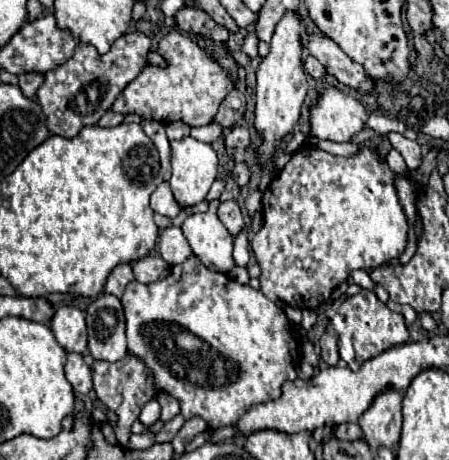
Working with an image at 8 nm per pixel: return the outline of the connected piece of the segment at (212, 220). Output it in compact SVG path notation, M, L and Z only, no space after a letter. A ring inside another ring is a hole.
M214 200L209 203L207 212L188 215L182 223L182 231L194 255L206 267L210 267L210 271L228 275L230 269L236 265L232 257L234 237L218 219L219 204L220 200Z

